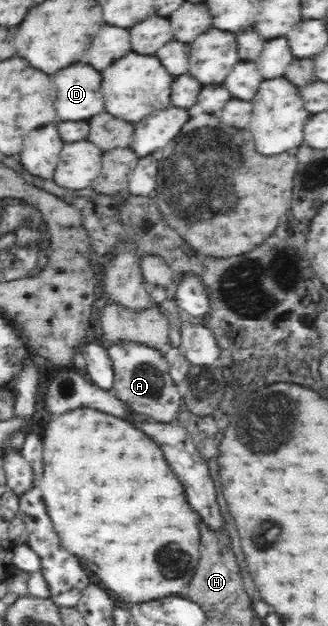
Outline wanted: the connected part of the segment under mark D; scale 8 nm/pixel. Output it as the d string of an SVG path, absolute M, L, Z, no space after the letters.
M75 64L53 74L51 96L59 120L89 120L103 112L103 94L99 94L101 74L87 66Z

